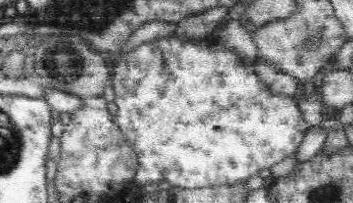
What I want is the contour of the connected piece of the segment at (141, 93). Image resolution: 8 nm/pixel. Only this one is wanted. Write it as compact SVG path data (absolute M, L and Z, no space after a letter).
M171 35L139 44L131 51L121 53L114 58L111 87L114 89L114 101L116 106L118 106L117 116L114 119L120 127L122 134L124 134L130 146L138 155L139 166L134 176L134 180L138 185L144 186L148 181L158 183L165 180L171 185L195 187L219 185L220 183L231 183L238 179L248 179L251 176L256 176L262 168L270 168L296 152L296 149L302 142L302 138L308 132L310 125L302 116L302 111L293 97L266 92L266 89L258 81L258 77L254 75L254 68L244 68L244 65L237 60L238 56L232 54L232 52L212 50L214 42L216 42L214 38L207 39L206 41L202 40L202 42L198 43L188 42L187 40L178 40L178 38Z

